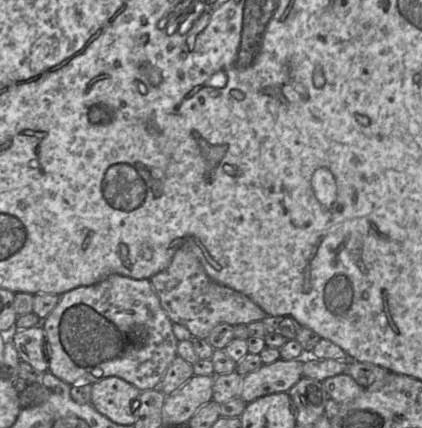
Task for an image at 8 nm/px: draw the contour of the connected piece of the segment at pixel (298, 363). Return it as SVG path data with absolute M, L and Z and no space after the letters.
M278 359L242 378L240 396L246 403L278 392L288 392L302 377L303 359Z

